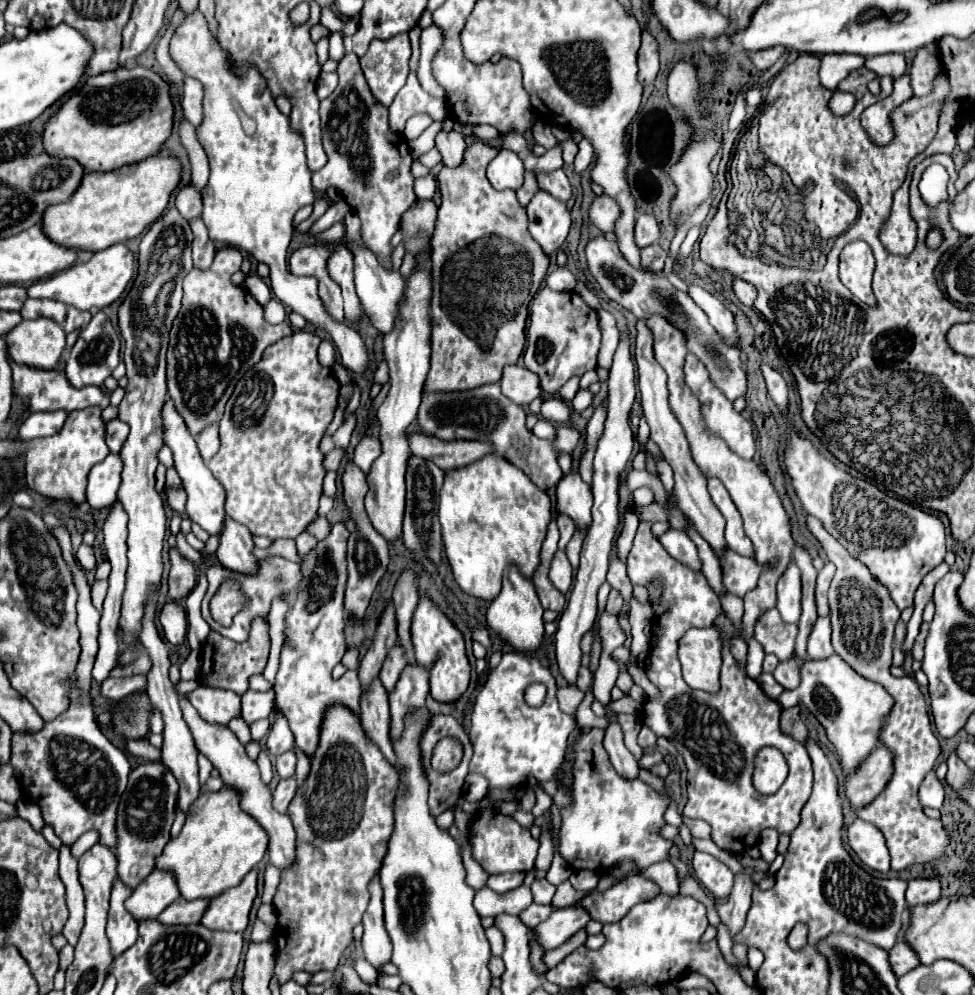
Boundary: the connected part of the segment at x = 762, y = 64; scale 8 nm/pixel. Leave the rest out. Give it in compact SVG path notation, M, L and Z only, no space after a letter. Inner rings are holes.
M770 48L768 52L754 52L754 54L748 56L748 58L754 62L754 66L756 66L760 72L764 72L764 70L772 68L774 62L776 62L778 58L782 58L786 52L788 52L786 48Z

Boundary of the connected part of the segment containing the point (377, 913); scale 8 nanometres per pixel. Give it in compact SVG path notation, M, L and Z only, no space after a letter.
M378 874L370 880L368 892L370 892L370 902L368 902L368 908L364 912L364 920L362 920L362 926L364 926L362 948L364 948L366 960L376 970L380 970L380 966L384 962L390 962L392 944L390 944L388 932L384 928L384 918L382 918L384 888L380 886L380 876Z

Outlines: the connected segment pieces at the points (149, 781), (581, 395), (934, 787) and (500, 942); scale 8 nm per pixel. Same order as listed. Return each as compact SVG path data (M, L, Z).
M146 762L130 772L128 788L120 798L120 816L118 816L118 876L130 886L136 888L144 876L156 868L156 858L170 840L170 828L176 818L176 800L178 800L178 782L170 768L162 762Z
M578 390L576 398L572 400L572 408L574 408L576 412L584 412L584 410L592 404L592 400L594 400L594 396L590 394L590 390Z
M930 770L926 774L926 778L922 780L920 790L918 790L918 798L920 798L922 806L942 808L942 802L944 802L944 784L942 784L942 780L938 780L934 770Z
M490 926L490 928L486 928L486 936L488 936L490 946L492 946L492 956L502 956L502 952L504 952L504 934L496 926Z

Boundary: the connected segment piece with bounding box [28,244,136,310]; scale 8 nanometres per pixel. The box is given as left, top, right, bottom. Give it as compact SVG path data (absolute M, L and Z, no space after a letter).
M114 244L112 248L106 248L102 252L96 252L88 262L74 264L72 268L58 272L56 276L48 280L40 280L28 288L30 298L50 298L64 304L72 304L78 310L90 310L92 306L104 308L118 300L124 292L124 288L134 280L134 268L136 258L128 250L126 244Z

